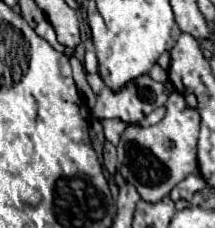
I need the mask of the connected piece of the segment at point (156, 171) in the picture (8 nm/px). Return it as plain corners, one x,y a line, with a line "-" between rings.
173,92
167,100
167,114
153,126
127,126
117,144
119,174
135,186
137,194
145,202
159,202
169,196
171,190
197,170
197,136
199,114
185,104
183,94

